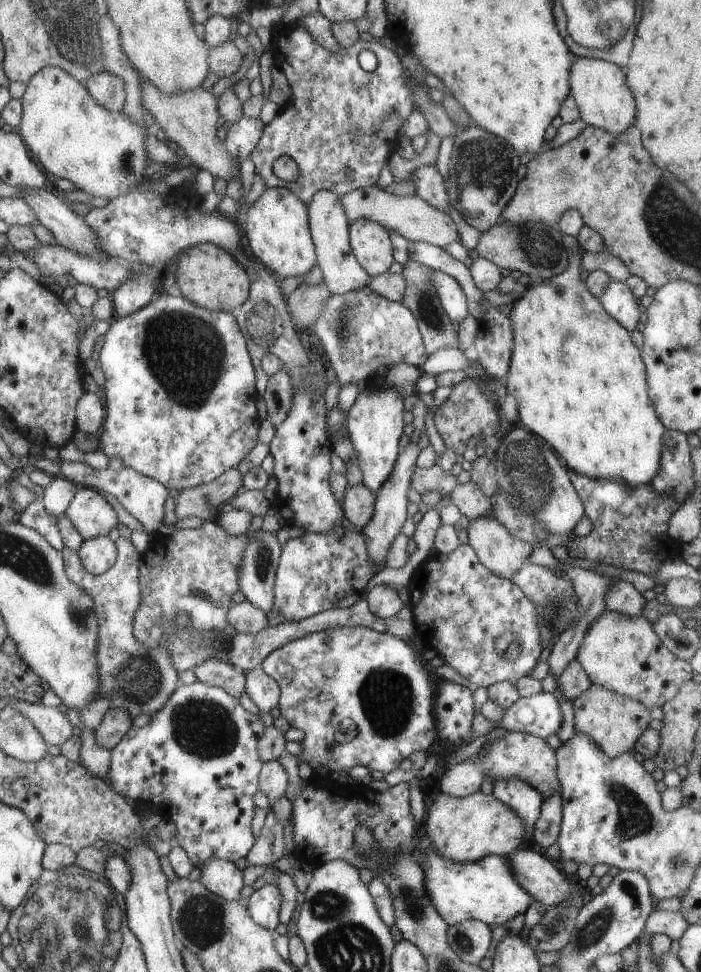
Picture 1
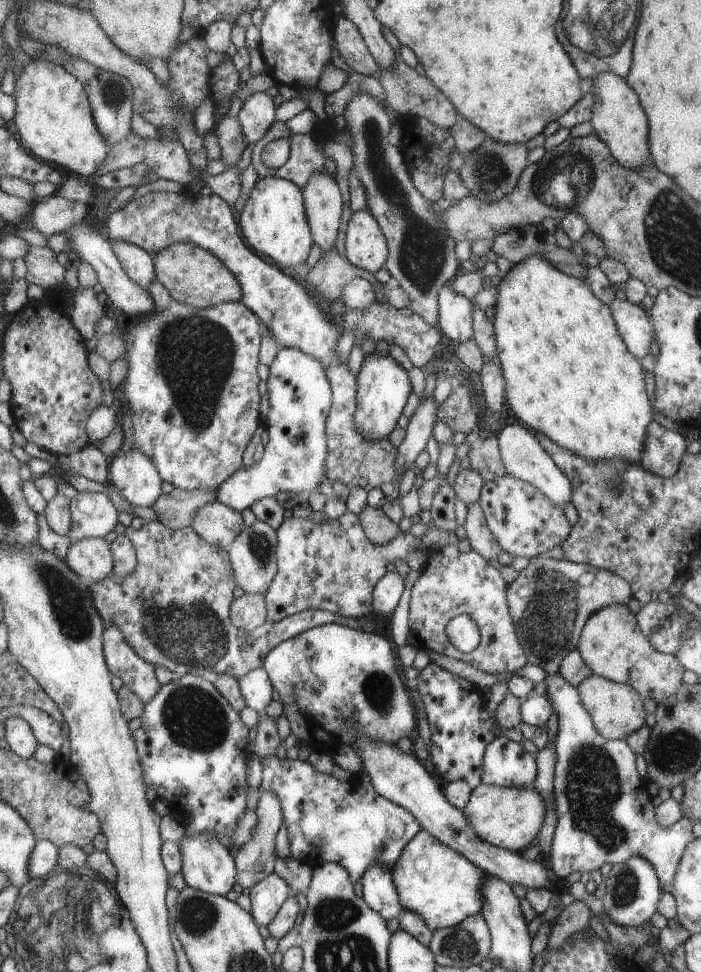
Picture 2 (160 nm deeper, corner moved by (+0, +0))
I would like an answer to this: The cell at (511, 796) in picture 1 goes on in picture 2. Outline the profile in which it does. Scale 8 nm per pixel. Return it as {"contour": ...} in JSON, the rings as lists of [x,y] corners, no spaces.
{"contour":[[[499,734],[486,748],[483,782],[500,787],[530,787],[538,778],[536,755]]]}

